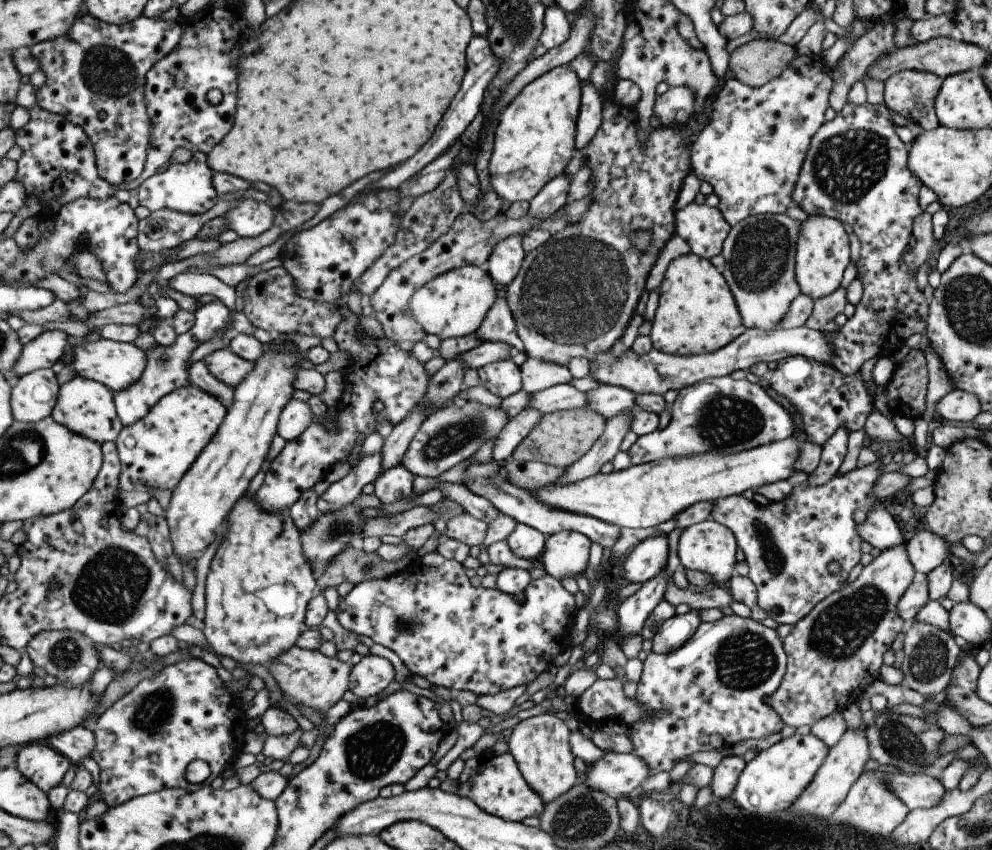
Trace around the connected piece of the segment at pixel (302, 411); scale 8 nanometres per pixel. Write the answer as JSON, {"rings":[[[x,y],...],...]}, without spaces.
{"rings":[[[290,398],[280,410],[276,434],[285,442],[293,440],[307,428],[312,416],[306,403]]]}

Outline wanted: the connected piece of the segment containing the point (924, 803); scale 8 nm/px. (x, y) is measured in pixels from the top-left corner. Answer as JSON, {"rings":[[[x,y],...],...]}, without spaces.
{"rings":[[[895,773],[886,779],[886,783],[909,810],[928,809],[939,804],[946,791],[939,777],[933,778],[924,774],[907,776],[903,773]]]}

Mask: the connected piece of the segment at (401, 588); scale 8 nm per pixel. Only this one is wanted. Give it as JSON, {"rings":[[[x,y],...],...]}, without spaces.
{"rings":[[[433,551],[421,557],[415,558],[411,566],[407,570],[399,571],[399,574],[392,574],[380,579],[371,579],[361,581],[353,585],[351,590],[337,601],[337,608],[333,611],[335,613],[337,622],[345,629],[354,632],[359,636],[367,636],[371,638],[374,643],[381,644],[394,652],[399,660],[408,668],[411,676],[422,676],[429,682],[429,684],[436,684],[448,688],[455,688],[459,691],[471,691],[477,696],[484,694],[495,694],[498,691],[519,686],[519,684],[530,684],[531,682],[538,682],[540,674],[543,670],[547,670],[554,662],[555,656],[559,652],[563,652],[565,648],[570,646],[570,631],[568,624],[573,621],[576,615],[577,607],[573,601],[573,595],[570,594],[561,584],[559,579],[553,578],[549,575],[544,575],[538,579],[531,579],[527,586],[520,591],[519,595],[508,595],[499,592],[497,589],[486,589],[481,586],[473,587],[469,583],[469,579],[465,576],[465,569],[462,563],[451,559],[444,559],[439,553]]]}

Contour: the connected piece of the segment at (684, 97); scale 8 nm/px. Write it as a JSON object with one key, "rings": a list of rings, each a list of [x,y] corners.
{"rings":[[[669,87],[666,92],[654,98],[651,114],[657,116],[664,127],[684,127],[694,103],[694,94],[687,87]]]}

